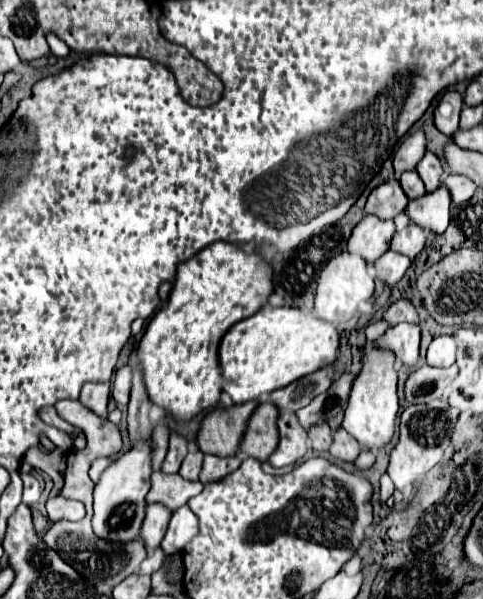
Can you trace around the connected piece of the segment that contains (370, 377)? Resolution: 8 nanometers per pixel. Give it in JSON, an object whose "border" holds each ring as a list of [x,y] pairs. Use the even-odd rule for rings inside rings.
{"border":[[[366,346],[364,348],[364,358],[362,358],[362,370],[354,380],[352,392],[350,392],[350,402],[342,420],[342,428],[358,440],[358,444],[364,450],[380,450],[384,448],[396,430],[396,416],[398,416],[398,394],[396,394],[396,368],[394,368],[396,358],[392,352],[384,352],[380,348]]]}

